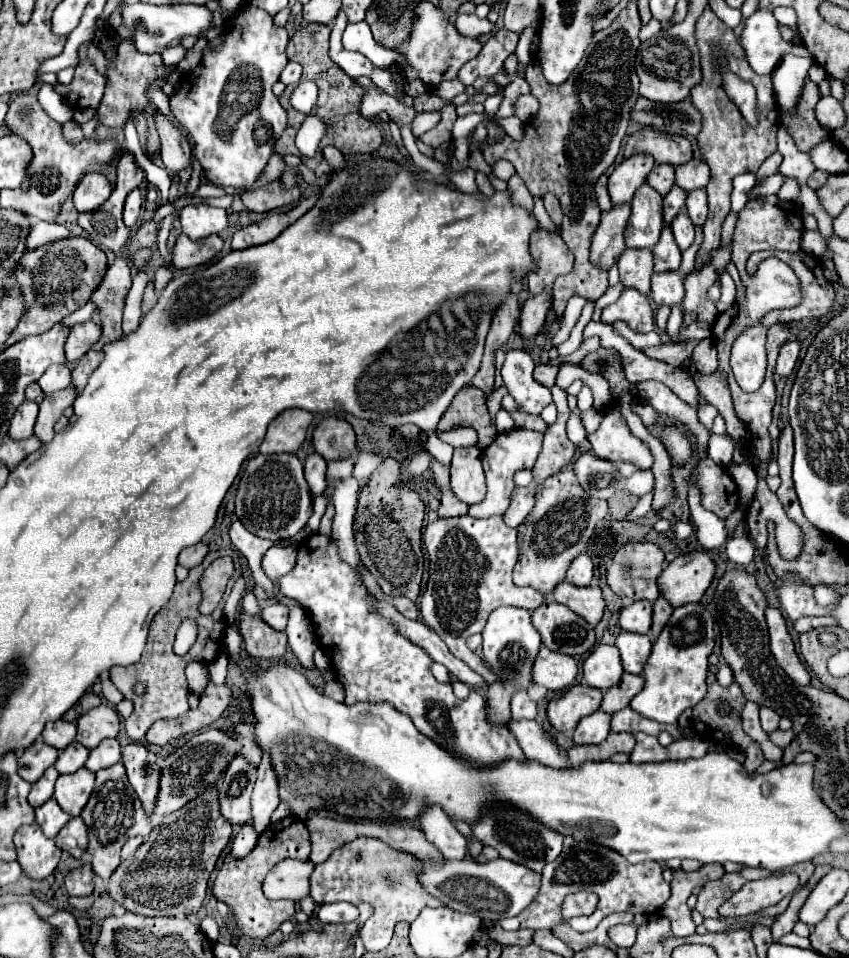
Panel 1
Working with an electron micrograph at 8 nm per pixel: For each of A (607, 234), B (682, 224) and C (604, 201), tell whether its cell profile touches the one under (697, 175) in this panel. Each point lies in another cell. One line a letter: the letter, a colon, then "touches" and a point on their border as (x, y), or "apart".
A: apart
B: apart
C: apart

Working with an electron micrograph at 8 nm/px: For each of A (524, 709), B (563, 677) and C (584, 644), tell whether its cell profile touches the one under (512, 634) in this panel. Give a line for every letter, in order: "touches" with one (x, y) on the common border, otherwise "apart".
A: touches (510, 701)
B: touches (533, 663)
C: touches (536, 629)

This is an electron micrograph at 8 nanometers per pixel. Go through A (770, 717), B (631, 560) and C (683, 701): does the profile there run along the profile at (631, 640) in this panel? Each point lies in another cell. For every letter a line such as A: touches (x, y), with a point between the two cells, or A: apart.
A: apart
B: apart
C: touches (648, 656)

